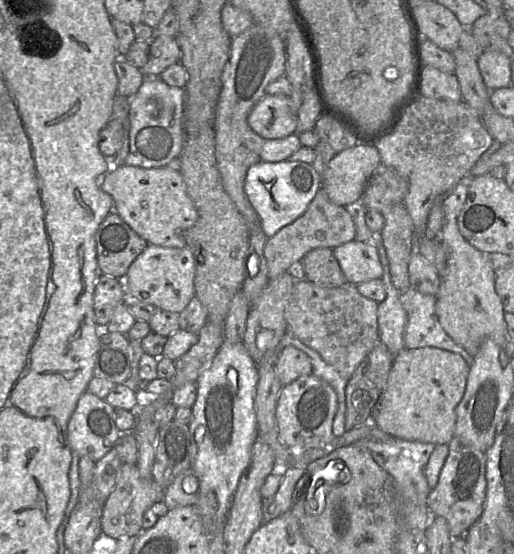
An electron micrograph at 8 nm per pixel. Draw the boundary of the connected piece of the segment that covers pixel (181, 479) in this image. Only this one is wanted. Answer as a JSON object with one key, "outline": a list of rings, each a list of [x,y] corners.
{"outline":[[[192,468],[180,473],[166,488],[163,501],[170,509],[195,505],[200,493],[200,482]]]}

